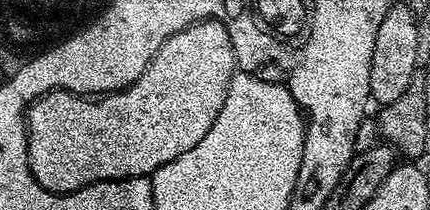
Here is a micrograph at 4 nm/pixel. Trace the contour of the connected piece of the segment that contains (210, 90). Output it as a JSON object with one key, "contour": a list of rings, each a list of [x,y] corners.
{"contour":[[[213,19],[195,22],[187,28],[181,29],[174,36],[169,37],[148,62],[147,68],[140,74],[139,79],[125,90],[110,91],[105,95],[94,97],[97,98],[95,100],[87,100],[88,97],[72,94],[68,90],[53,90],[43,97],[37,98],[26,110],[29,171],[32,172],[33,178],[44,190],[51,191],[53,194],[71,194],[93,182],[121,181],[125,178],[151,176],[163,164],[178,159],[183,153],[189,152],[191,148],[199,144],[203,136],[207,134],[208,129],[214,124],[215,117],[219,116],[219,111],[223,108],[227,91],[236,72],[236,58],[234,56],[234,46],[230,40],[229,29],[223,23]]]}

